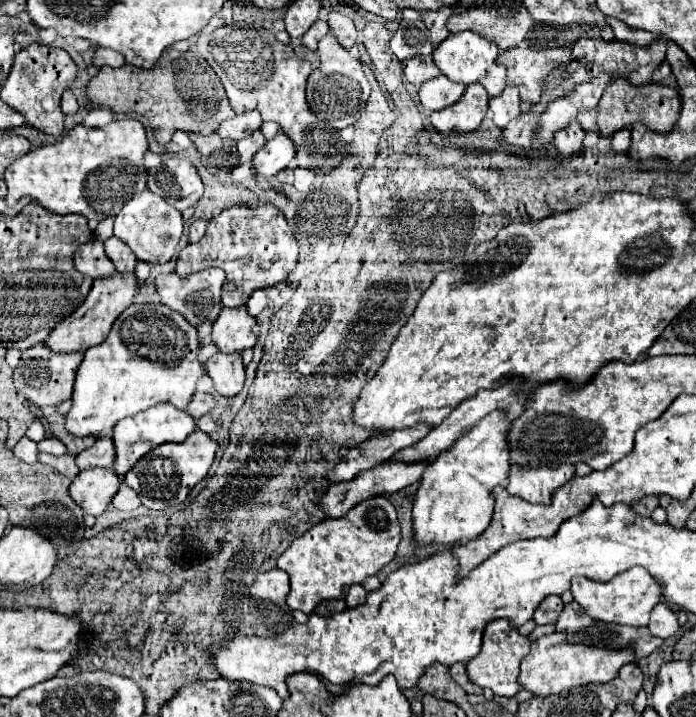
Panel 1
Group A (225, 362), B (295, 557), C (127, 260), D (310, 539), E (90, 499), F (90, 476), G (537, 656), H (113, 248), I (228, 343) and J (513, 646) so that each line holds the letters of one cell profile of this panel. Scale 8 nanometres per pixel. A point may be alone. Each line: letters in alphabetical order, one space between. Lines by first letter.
A
B D
C H
E F
G
I
J

